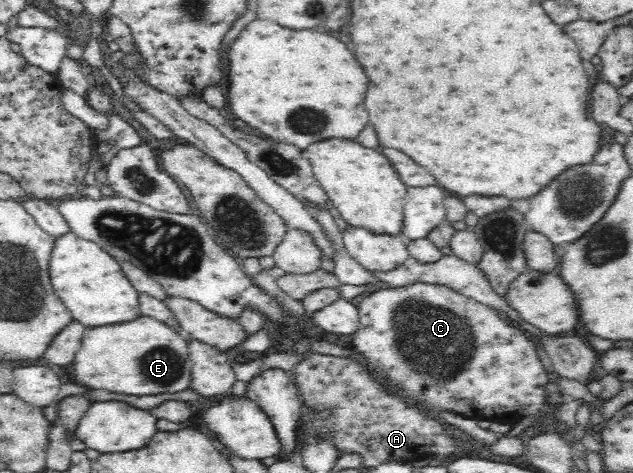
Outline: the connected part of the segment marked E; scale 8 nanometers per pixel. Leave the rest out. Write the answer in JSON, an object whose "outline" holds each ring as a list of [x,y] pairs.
{"outline":[[[140,317],[122,325],[90,327],[84,332],[80,351],[72,361],[74,377],[94,389],[122,395],[180,393],[192,388],[187,341],[164,323]]]}

